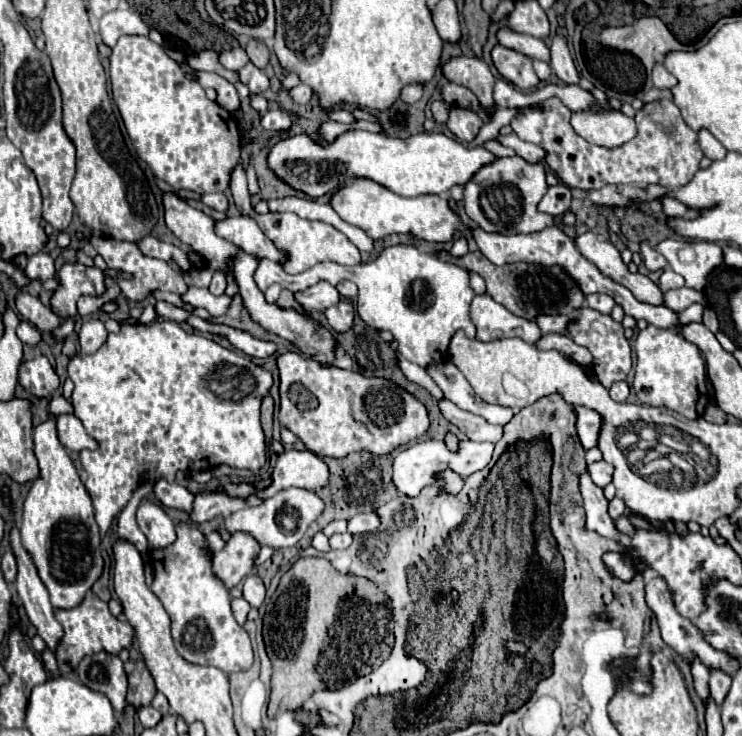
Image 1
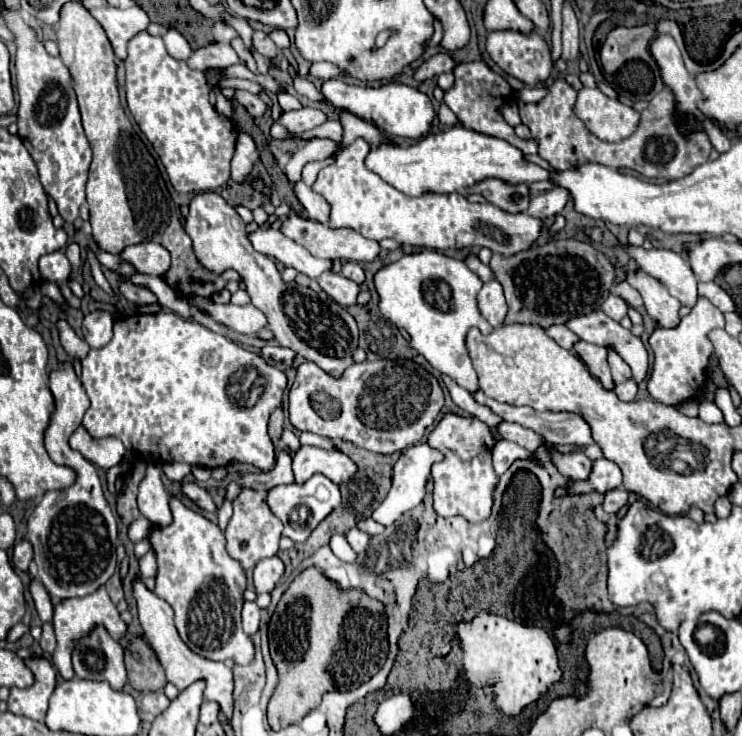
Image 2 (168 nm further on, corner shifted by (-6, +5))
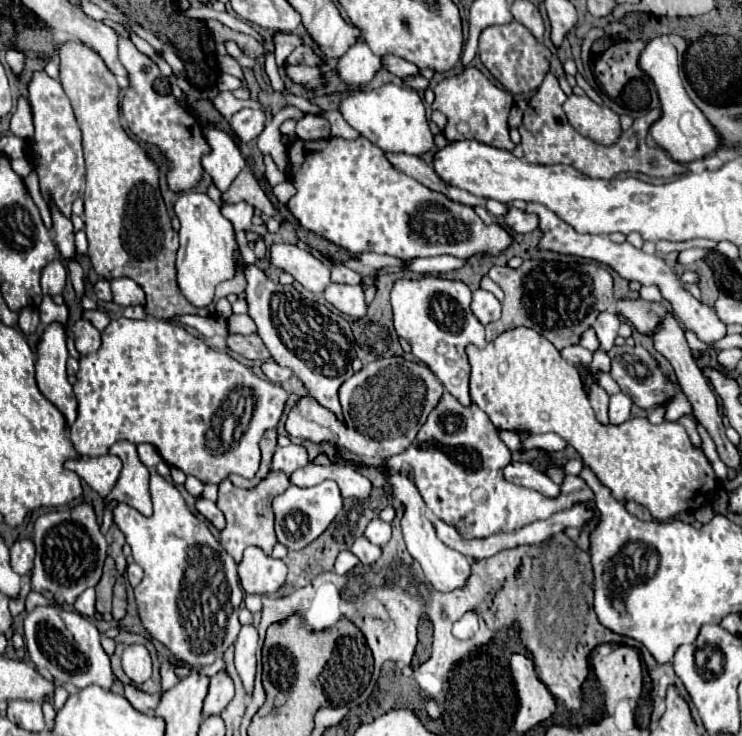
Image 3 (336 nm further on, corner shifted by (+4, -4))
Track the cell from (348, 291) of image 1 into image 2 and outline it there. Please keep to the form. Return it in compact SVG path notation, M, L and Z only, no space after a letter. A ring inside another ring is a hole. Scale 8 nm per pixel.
M345 261L343 267L341 267L341 275L347 277L347 279L351 279L351 281L355 281L355 283L359 283L359 285L363 285L363 281L365 281L365 273L363 273L363 269L361 269L359 263Z

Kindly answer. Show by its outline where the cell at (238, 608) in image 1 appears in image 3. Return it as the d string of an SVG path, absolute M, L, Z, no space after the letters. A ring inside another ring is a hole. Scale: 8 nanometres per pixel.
M241 626L239 638L235 642L235 668L243 680L247 694L253 692L255 648L257 648L257 630L253 626Z

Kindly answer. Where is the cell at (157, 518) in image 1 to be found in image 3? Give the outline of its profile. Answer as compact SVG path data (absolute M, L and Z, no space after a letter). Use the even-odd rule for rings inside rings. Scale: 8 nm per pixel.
M117 442L111 446L109 452L121 458L123 470L115 488L109 492L107 498L125 502L135 510L139 510L143 516L151 516L153 506L149 494L149 470L139 462L135 446L131 442Z

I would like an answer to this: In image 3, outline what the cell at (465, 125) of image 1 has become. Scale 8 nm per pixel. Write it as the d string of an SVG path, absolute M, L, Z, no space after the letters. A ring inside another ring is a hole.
M465 68L461 74L441 80L433 88L433 92L435 92L433 110L439 110L447 116L447 126L443 130L447 140L453 142L453 140L471 138L471 140L477 140L495 148L503 148L503 150L515 148L515 144L509 138L509 126L507 126L507 114L513 106L513 98L509 92L497 88L483 72L479 72L477 68ZM461 122L469 126L465 134L457 130Z

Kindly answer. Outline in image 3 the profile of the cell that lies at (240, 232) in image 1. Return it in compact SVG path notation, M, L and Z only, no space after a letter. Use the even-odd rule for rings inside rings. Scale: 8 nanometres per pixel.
M273 244L269 248L269 260L275 268L289 272L309 292L321 294L331 282L329 266L295 244Z

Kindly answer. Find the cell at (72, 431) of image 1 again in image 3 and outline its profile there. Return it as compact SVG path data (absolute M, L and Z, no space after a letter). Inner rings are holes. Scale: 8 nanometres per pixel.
M105 454L105 456L97 456L97 458L89 458L89 456L81 456L77 460L67 460L65 468L73 470L81 480L85 480L95 492L99 492L103 498L113 490L119 472L121 472L121 460L113 454Z

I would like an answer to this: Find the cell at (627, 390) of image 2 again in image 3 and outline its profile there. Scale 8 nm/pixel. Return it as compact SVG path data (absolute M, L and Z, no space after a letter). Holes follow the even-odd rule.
M623 392L613 394L609 400L609 422L611 424L621 424L629 418L629 410L631 410L631 398L625 396Z

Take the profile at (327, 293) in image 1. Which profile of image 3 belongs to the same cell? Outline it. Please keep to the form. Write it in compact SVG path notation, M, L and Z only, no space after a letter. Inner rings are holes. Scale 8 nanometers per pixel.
M329 284L323 292L325 300L329 304L333 304L339 312L353 316L353 318L361 318L367 310L367 304L363 300L363 290L361 286L347 286L347 284Z

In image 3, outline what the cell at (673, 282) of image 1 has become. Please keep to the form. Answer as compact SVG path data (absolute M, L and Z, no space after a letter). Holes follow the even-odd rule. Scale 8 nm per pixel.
M531 202L527 206L527 212L535 212L539 216L539 228L545 232L543 238L541 238L541 242L539 242L539 248L543 248L543 250L555 250L559 254L575 254L575 256L581 256L581 258L597 260L601 264L611 266L625 280L635 280L639 284L655 284L659 288L663 300L667 300L673 306L673 314L677 316L677 320L681 320L681 324L687 330L693 330L699 340L703 340L703 342L715 342L715 340L719 340L719 338L725 336L725 324L717 318L715 310L711 306L705 306L699 300L695 300L683 288L683 282L679 280L679 276L675 274L675 270L661 256L657 256L657 254L645 254L643 250L631 246L629 242L615 244L607 236L601 236L601 234L579 234L579 232L575 232L573 226L569 226L567 222L563 222L555 212L551 212L543 204Z

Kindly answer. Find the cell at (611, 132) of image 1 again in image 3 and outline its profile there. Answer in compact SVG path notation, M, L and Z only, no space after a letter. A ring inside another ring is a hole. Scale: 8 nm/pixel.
M571 94L567 102L563 104L563 110L567 114L569 124L585 138L611 146L621 136L619 116L609 110L607 106L595 104L589 96L575 96Z

